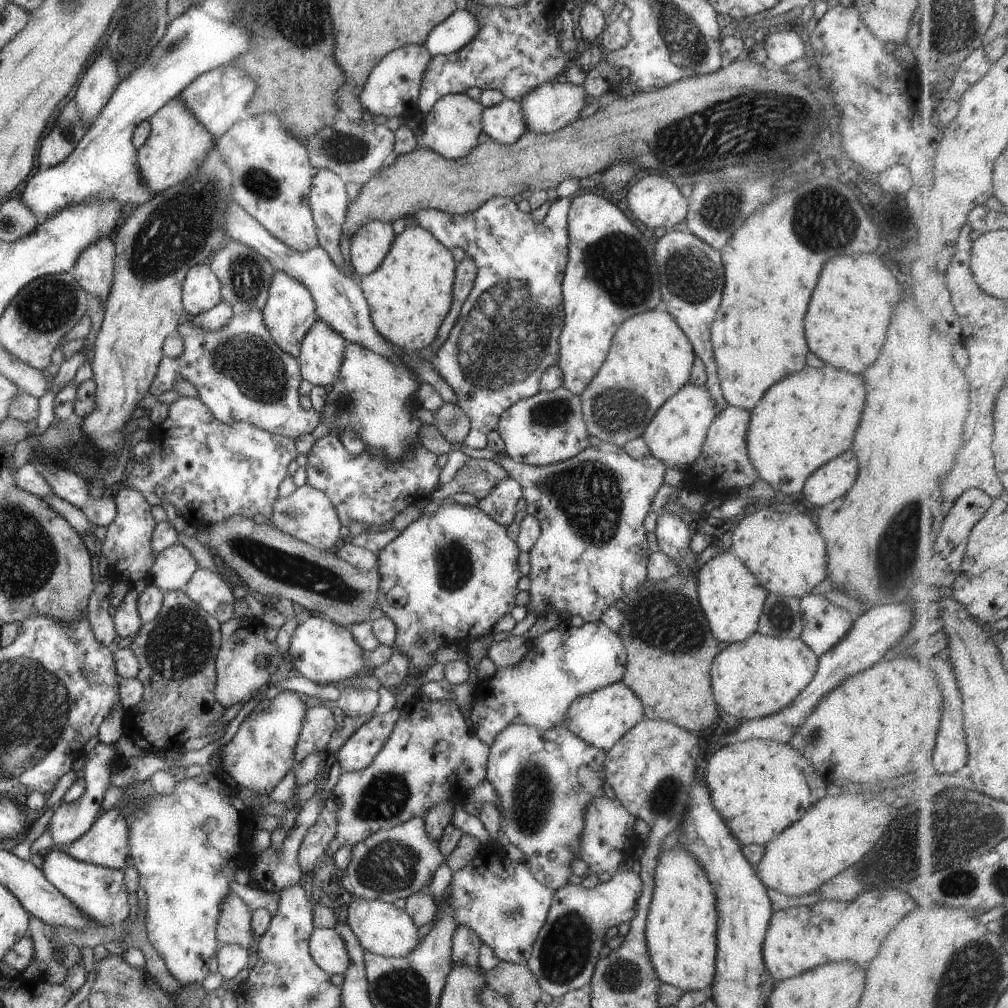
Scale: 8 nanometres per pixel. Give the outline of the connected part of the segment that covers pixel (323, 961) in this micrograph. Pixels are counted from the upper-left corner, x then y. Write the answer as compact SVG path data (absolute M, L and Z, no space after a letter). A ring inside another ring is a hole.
M315 928L309 938L309 951L314 962L331 977L344 975L350 966L346 942L335 928Z

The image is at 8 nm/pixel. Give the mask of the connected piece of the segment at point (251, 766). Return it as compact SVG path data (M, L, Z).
M282 689L280 694L270 699L270 706L266 710L251 711L232 740L220 748L222 764L219 768L228 772L239 788L254 790L258 795L269 795L294 768L295 748L307 708L296 691Z

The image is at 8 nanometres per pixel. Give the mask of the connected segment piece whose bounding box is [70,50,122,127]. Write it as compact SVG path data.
M104 50L102 56L90 68L86 68L86 74L82 74L78 88L74 88L70 94L78 106L82 124L92 126L121 80L116 62L112 62L110 54Z

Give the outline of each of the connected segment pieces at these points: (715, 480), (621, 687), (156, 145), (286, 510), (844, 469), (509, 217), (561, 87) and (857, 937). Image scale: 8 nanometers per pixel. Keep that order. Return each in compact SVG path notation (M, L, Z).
M727 404L710 425L702 452L690 465L690 473L686 471L687 468L679 468L686 473L686 489L703 493L710 506L716 505L722 499L731 498L730 493L740 488L748 488L758 480L758 470L752 466L746 444L750 415L749 410Z
M616 681L604 688L579 696L571 702L570 708L566 710L566 720L562 727L574 732L586 744L592 744L607 752L617 740L620 740L621 736L624 736L625 732L628 732L644 717L645 710L640 698L623 681Z
M180 96L166 102L149 121L150 136L140 148L137 148L136 166L142 184L150 192L158 194L165 188L186 180L188 176L192 176L194 170L200 169L206 154L214 148L215 138L192 116L192 112L186 108Z
M306 484L299 486L288 496L278 498L272 506L272 516L268 520L282 532L311 544L320 550L335 550L342 544L340 537L341 520L332 504L332 500L321 490Z
M852 449L839 454L812 472L802 488L803 498L814 506L824 506L844 496L858 476L858 459Z
M495 196L477 208L474 212L468 212L463 215L452 215L448 212L434 210L432 208L426 208L426 210L418 210L414 216L410 216L407 219L408 226L418 225L431 232L438 242L441 242L446 248L462 248L465 254L470 256L474 261L477 268L476 280L470 290L470 294L466 297L457 321L454 323L452 330L449 332L448 339L440 346L434 360L432 360L432 366L434 370L446 380L446 382L452 387L452 390L456 392L456 400L458 406L466 412L466 416L470 418L471 428L468 436L464 438L464 446L468 448L487 448L488 434L492 430L498 430L498 421L500 415L515 402L519 400L534 396L540 388L540 378L542 374L546 372L546 369L550 366L554 366L560 358L560 344L559 338L564 326L564 306L563 306L563 280L565 278L565 268L567 267L569 250L569 232L568 232L568 213L571 205L571 198L558 197L555 202L549 208L546 217L542 222L536 222L532 218L531 212L522 212L518 209L517 202L513 197L501 197Z
M544 82L522 98L526 128L532 132L551 133L578 119L586 106L583 85Z
M906 888L870 890L861 892L853 901L812 900L809 905L793 906L779 911L773 911L763 942L763 959L776 983L788 980L828 962L854 962L868 966L866 962L878 954L882 940L911 910L916 908L912 896L908 896Z

